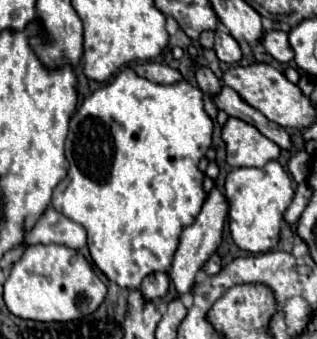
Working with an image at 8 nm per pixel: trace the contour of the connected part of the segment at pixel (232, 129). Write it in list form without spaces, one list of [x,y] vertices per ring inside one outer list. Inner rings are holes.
[[[228,117],[222,125],[222,139],[230,167],[262,167],[280,155],[280,147],[274,141],[268,141],[256,127],[236,117]]]

